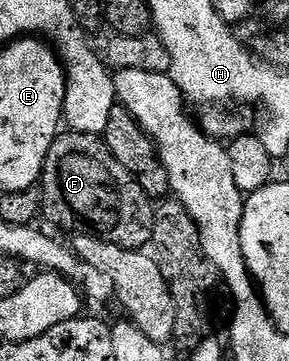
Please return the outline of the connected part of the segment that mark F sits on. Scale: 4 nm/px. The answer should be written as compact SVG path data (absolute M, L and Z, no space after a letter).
M60 132L49 147L49 155L43 164L41 178L43 193L42 216L60 226L71 235L99 237L126 249L143 249L152 244L155 236L156 202L143 190L141 183L109 151L106 140L94 133Z

